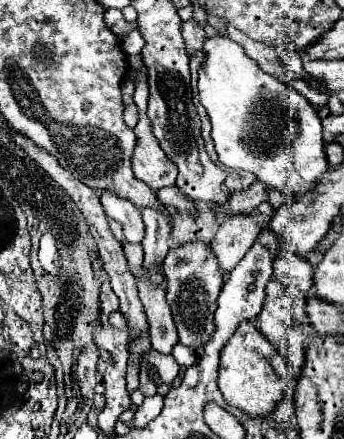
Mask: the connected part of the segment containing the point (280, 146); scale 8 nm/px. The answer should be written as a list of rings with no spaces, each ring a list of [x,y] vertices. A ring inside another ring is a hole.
[[[230,37],[204,41],[206,59],[198,69],[200,103],[212,123],[212,141],[220,163],[250,171],[270,189],[300,197],[328,169],[322,121],[316,109],[290,85],[264,73]]]

